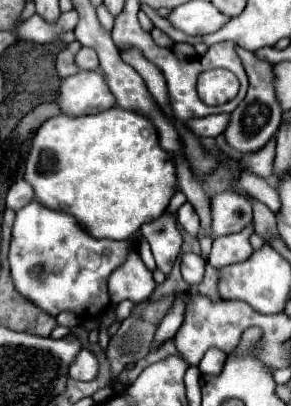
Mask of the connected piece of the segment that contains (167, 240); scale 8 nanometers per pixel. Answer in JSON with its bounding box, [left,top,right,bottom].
[141,211,183,275]

